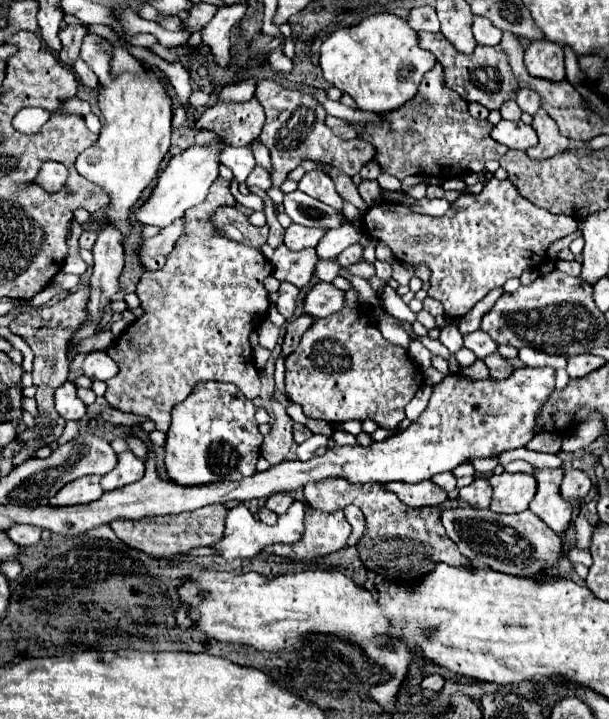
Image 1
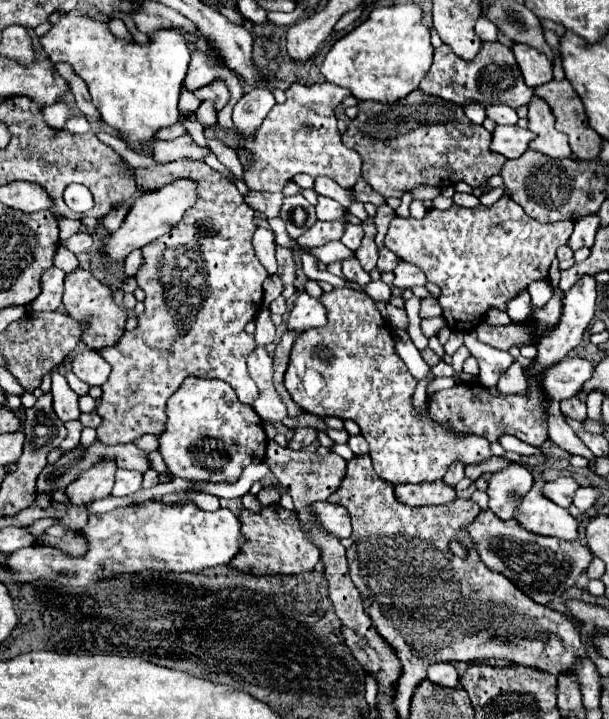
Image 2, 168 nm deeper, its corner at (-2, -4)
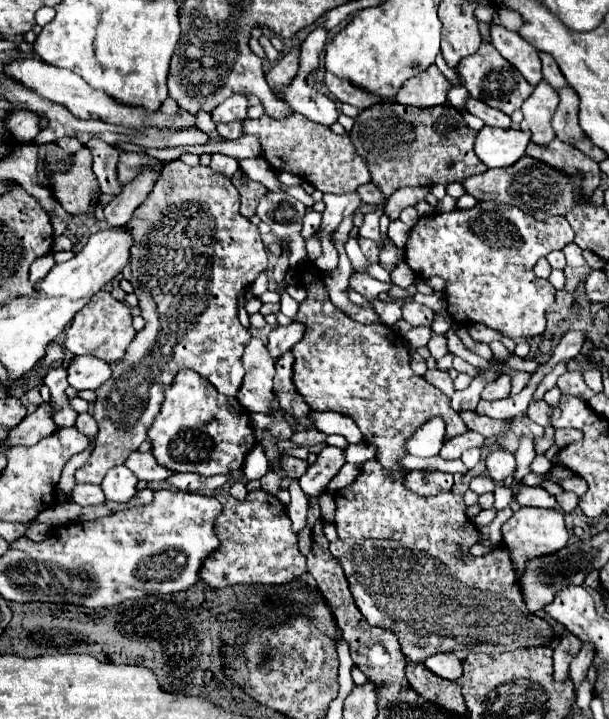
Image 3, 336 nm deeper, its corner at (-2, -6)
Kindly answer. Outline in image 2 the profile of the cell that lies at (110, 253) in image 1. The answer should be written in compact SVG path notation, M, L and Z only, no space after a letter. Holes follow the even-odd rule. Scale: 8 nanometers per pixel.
M120 206L120 208L114 208L110 214L106 214L104 218L102 218L102 226L104 226L104 230L106 232L114 232L114 230L118 230L120 226L122 226L122 222L124 222L124 216L126 216L126 208L124 206Z

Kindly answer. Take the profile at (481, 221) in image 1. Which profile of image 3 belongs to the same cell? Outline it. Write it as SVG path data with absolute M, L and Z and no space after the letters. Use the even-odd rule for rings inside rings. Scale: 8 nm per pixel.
M482 200L468 210L452 210L444 214L436 212L430 216L422 216L408 236L404 258L416 276L440 276L446 280L448 312L462 324L484 322L486 326L502 332L502 336L518 340L544 334L546 310L554 304L556 290L548 280L534 276L536 262L540 258L546 258L554 250L562 250L572 240L574 232L564 216L536 220L534 216L522 212L516 206Z

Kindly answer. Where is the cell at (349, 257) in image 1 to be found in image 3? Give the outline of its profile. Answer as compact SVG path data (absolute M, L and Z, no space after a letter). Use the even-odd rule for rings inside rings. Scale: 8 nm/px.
M352 274L352 278L350 278L350 288L354 288L358 294L364 296L364 300L366 300L368 304L372 304L372 300L376 300L378 294L380 294L382 290L388 290L390 286L388 286L388 284L382 284L380 280L376 280L376 278L368 276L368 274Z

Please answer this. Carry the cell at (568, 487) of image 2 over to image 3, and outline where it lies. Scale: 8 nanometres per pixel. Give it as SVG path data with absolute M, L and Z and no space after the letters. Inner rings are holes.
M522 486L516 492L516 502L520 506L534 506L534 508L558 508L558 502L554 496L550 496L544 488L540 486Z

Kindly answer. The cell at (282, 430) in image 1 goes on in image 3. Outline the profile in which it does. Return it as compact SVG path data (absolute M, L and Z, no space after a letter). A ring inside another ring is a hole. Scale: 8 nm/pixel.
M250 338L244 346L242 356L244 366L244 382L238 390L238 402L246 406L250 412L268 412L268 406L274 398L272 378L274 378L274 362L262 340Z

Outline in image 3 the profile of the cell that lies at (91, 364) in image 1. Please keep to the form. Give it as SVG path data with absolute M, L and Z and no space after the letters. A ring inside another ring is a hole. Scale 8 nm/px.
M74 356L68 366L68 382L76 390L96 390L112 376L110 364L94 356Z

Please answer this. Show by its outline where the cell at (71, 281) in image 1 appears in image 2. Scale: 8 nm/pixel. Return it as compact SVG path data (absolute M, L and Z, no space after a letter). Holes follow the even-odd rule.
M60 268L46 270L42 276L42 292L30 304L30 308L36 312L58 310L62 304L62 294L64 294L64 278L66 278L66 272Z

